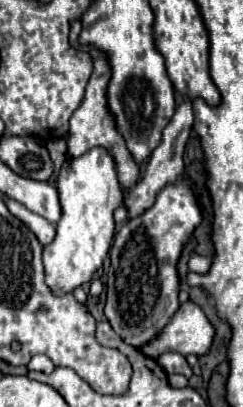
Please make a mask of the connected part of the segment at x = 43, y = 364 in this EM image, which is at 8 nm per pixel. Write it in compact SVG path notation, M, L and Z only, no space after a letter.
M35 355L31 361L29 361L29 365L27 365L27 369L31 369L31 371L43 371L43 373L49 373L49 371L53 371L53 361L47 357L47 355Z

